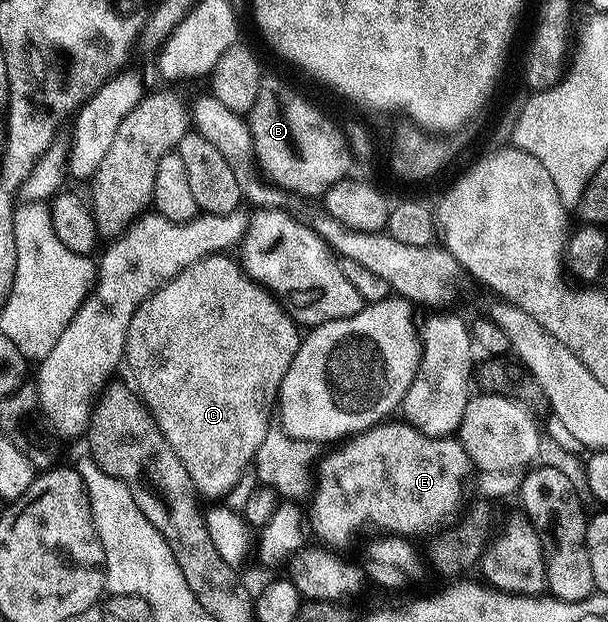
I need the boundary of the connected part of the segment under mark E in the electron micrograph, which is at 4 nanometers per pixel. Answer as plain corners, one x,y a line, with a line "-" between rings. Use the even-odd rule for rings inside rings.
383,421
377,427
353,436
341,444
343,447
340,451
325,454
317,464
318,488
314,491
310,507
308,505
308,523
320,538
330,542
327,544
331,548
342,549
349,541
350,534
366,522
383,527
383,532
403,537
415,537
421,531
433,532
442,519
442,507
458,503
462,499
462,482
465,481
466,474
467,479
471,474
472,464
457,438
432,437
420,433
411,423
390,422
394,421

